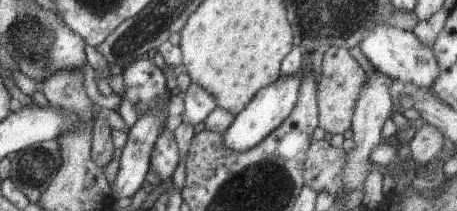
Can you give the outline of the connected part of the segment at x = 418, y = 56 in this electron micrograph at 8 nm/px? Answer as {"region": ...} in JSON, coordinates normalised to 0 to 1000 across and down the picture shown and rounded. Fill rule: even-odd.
{"region":[[[823,123],[786,223],[796,265],[814,294],[823,336],[849,355],[860,379],[906,393],[912,412],[941,422],[958,370],[963,318],[945,232],[932,218],[904,147],[882,147],[860,123]]]}

